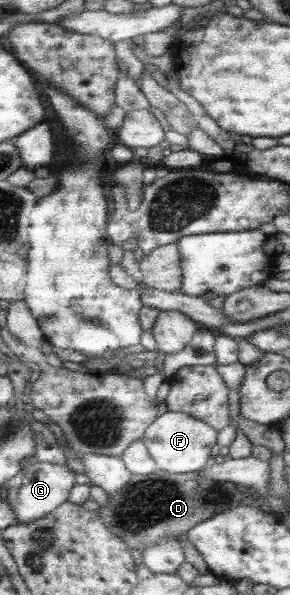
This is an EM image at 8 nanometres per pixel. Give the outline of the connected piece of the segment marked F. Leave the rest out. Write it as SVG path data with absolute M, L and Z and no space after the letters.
M167 411L155 418L143 434L148 455L159 470L169 473L191 473L206 469L211 448L216 444L218 431L208 423L180 411Z

